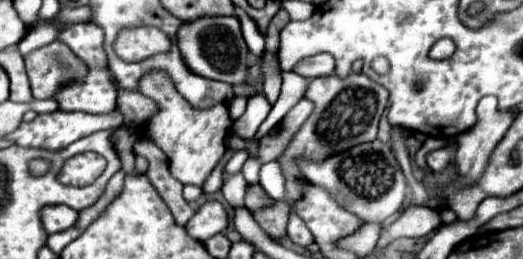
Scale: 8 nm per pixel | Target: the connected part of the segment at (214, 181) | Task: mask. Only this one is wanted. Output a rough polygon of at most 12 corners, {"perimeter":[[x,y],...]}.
{"perimeter":[[227,150],[209,183],[205,185],[205,193],[213,193],[223,185],[223,169],[235,153]]}

